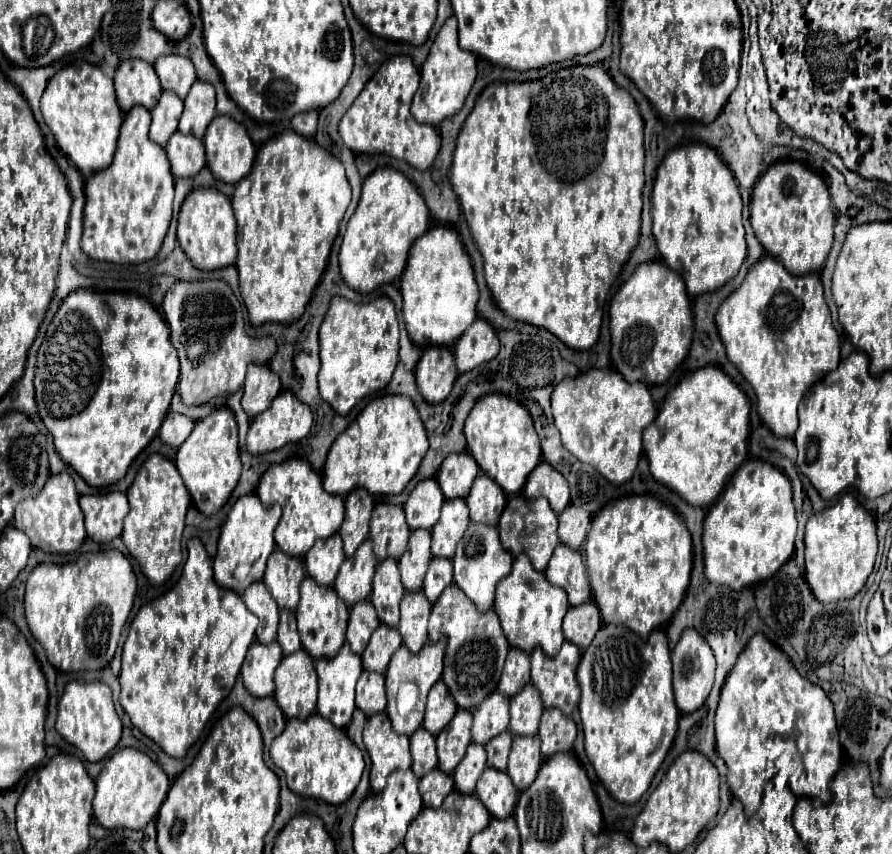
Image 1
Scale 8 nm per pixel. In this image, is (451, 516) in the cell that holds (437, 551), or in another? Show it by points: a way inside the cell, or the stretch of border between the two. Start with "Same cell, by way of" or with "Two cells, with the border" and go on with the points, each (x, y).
Same cell, by way of (436, 548)

